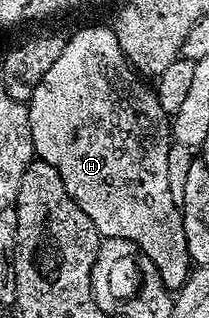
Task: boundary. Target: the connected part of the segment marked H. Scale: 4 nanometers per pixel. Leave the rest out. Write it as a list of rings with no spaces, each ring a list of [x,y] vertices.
[[[85,25],[82,29],[75,30],[73,34],[68,34],[59,59],[55,59],[55,63],[51,63],[51,71],[47,71],[47,75],[43,75],[39,87],[35,87],[33,97],[27,103],[33,152],[40,160],[51,163],[51,167],[55,167],[55,171],[59,171],[59,179],[63,179],[63,187],[67,191],[67,195],[71,195],[71,199],[75,199],[75,203],[79,203],[79,207],[83,207],[87,219],[91,219],[91,223],[95,223],[95,227],[102,238],[118,236],[133,241],[142,254],[145,252],[153,260],[152,268],[160,273],[161,278],[165,280],[165,286],[170,291],[176,291],[189,278],[191,262],[187,249],[187,235],[183,231],[179,201],[178,198],[171,195],[171,183],[167,179],[167,155],[171,144],[171,121],[163,111],[156,92],[150,86],[148,89],[140,80],[144,81],[137,70],[129,64],[129,60],[125,58],[124,51],[119,47],[117,34],[110,26],[108,29],[105,25]]]

